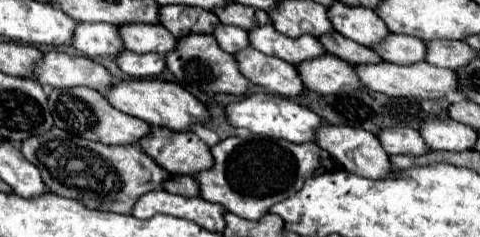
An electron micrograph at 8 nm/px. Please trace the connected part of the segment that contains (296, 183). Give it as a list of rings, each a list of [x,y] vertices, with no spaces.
[[[232,136],[210,148],[214,156],[214,168],[200,172],[196,180],[200,182],[200,198],[222,204],[228,212],[246,218],[260,220],[270,212],[270,208],[284,198],[296,194],[304,180],[312,178],[318,168],[340,170],[340,164],[330,156],[324,160],[324,150],[316,144],[292,144],[278,138]]]

